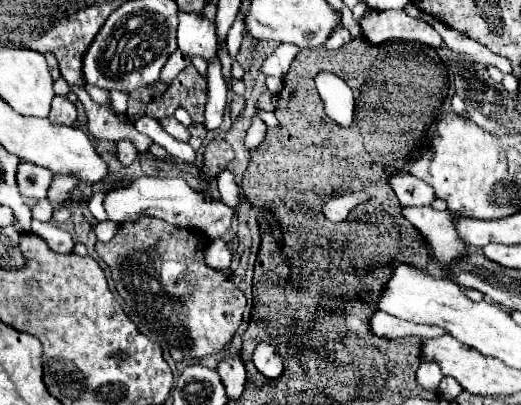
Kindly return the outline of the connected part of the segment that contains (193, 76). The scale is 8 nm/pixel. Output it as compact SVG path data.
M189 64L167 88L167 92L151 100L147 104L147 116L151 118L163 118L171 116L175 108L183 106L193 122L201 124L203 122L203 112L205 112L205 102L207 102L207 80Z

